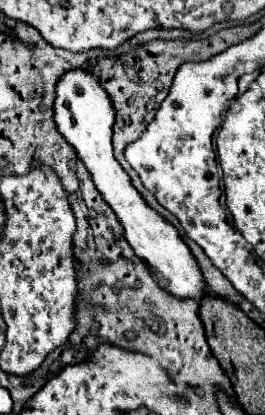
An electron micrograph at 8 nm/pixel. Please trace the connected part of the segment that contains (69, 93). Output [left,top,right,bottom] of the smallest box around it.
[55,70,209,300]

